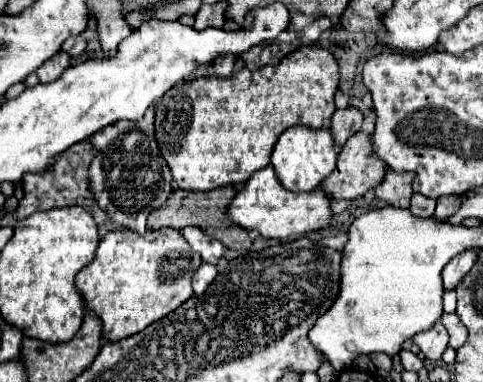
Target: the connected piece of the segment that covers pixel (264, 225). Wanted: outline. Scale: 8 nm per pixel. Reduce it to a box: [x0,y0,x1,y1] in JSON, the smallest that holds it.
[227,166,331,238]

